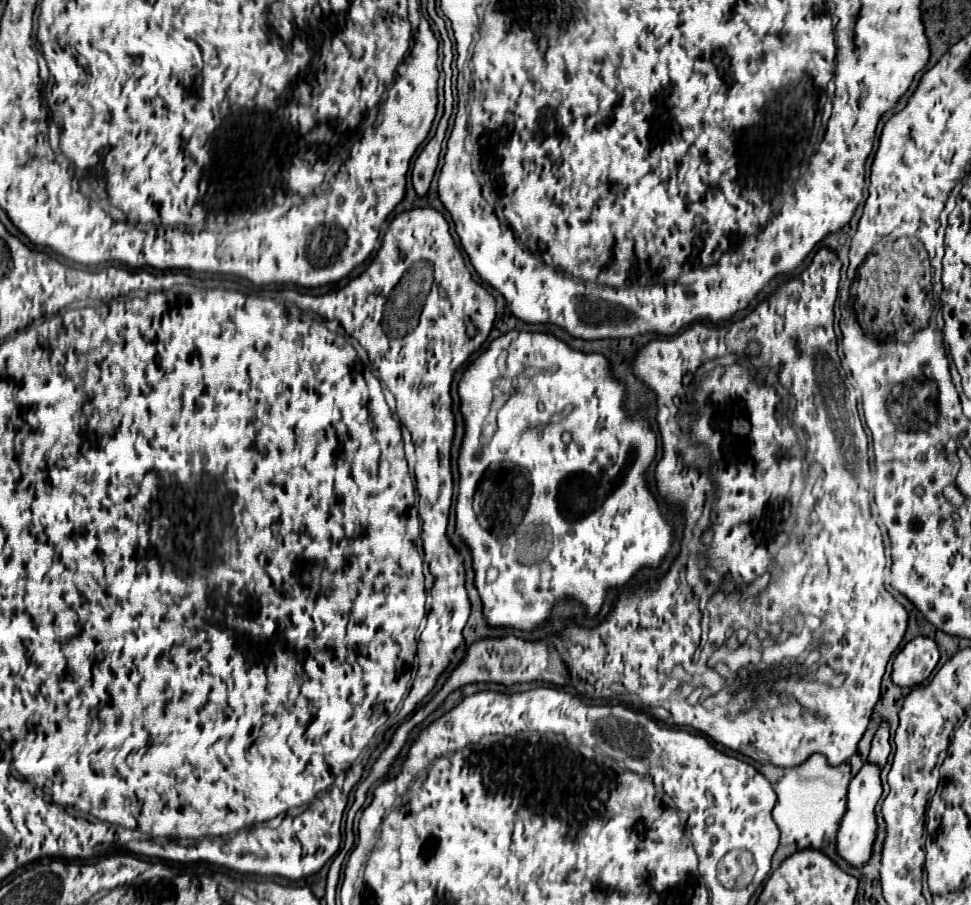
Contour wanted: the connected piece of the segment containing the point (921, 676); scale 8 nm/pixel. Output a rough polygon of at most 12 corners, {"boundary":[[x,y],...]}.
{"boundary":[[914,638],[892,666],[892,682],[918,686],[940,658],[932,638]]}

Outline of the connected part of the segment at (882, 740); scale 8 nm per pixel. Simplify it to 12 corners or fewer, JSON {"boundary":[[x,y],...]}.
{"boundary":[[890,724],[874,734],[868,762],[886,764],[890,754]]}

